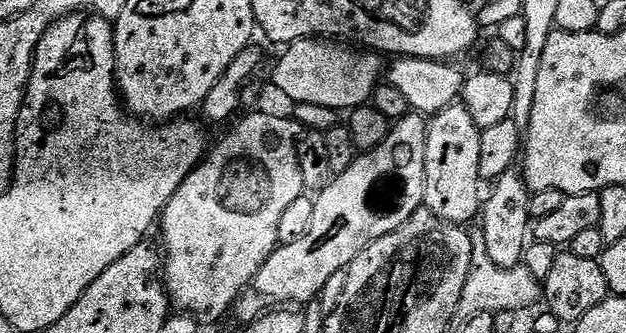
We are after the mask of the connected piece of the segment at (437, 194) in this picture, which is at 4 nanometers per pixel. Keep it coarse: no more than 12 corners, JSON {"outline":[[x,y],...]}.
{"outline":[[455,101],[429,116],[424,207],[480,215],[482,132]]}

